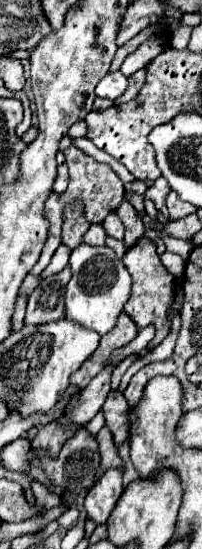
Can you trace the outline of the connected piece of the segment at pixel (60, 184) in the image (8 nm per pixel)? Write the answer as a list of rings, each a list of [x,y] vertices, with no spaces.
[[[58,151],[56,161],[58,161],[58,175],[56,175],[56,181],[54,181],[54,191],[62,193],[68,187],[68,167],[66,167],[66,159],[64,159],[62,151]]]

